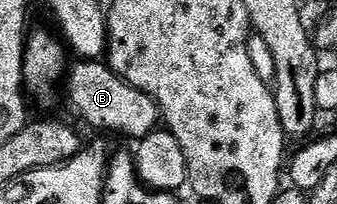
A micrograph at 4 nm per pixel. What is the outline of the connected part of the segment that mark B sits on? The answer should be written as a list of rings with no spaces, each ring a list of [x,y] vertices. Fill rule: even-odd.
[[[75,60],[65,74],[67,98],[71,106],[91,126],[99,130],[116,130],[127,138],[140,140],[160,129],[159,106],[149,95],[133,88],[111,71],[103,60]]]

